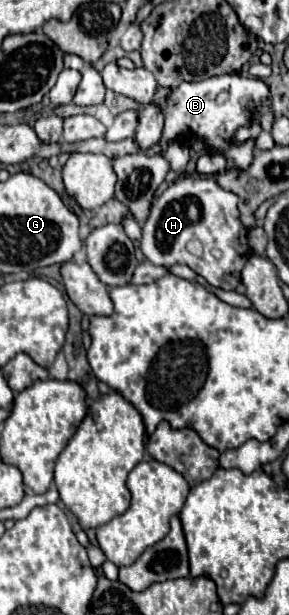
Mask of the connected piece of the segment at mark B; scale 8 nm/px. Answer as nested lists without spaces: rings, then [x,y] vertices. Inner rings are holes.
[[[238,73],[234,75],[220,75],[220,77],[210,77],[204,81],[184,81],[180,83],[174,93],[170,95],[170,101],[174,105],[174,109],[162,109],[166,115],[166,125],[164,125],[164,135],[160,139],[162,147],[168,147],[168,141],[180,139],[188,133],[196,133],[198,137],[206,139],[206,145],[214,151],[220,151],[226,155],[228,163],[226,167],[238,167],[238,169],[246,169],[250,165],[252,159],[252,151],[254,151],[254,143],[248,141],[240,147],[232,147],[230,141],[234,139],[234,133],[238,127],[248,125],[250,117],[248,117],[248,107],[252,105],[266,105],[268,101],[268,87],[264,81],[256,79],[256,77],[242,77]],[[226,91],[228,99],[224,103],[218,103],[218,95]]]

